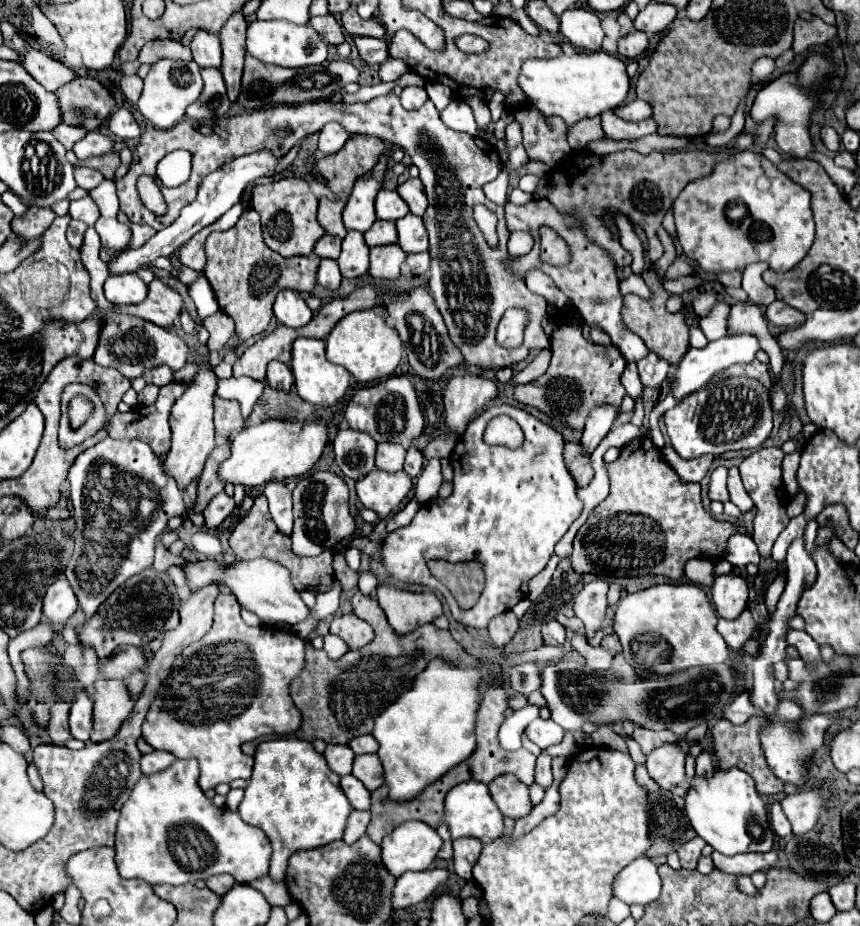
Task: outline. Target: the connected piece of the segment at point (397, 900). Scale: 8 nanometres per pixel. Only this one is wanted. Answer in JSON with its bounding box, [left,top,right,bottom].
[393,869,449,909]

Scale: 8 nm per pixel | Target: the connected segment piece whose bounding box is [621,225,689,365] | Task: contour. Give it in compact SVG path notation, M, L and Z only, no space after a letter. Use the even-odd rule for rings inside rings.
M633 225L633 231L637 233L637 237L641 239L643 243L643 255L645 255L645 269L643 269L643 279L647 283L647 287L651 289L651 297L649 299L643 299L639 295L625 295L625 301L623 301L623 309L621 309L621 319L623 319L623 325L637 333L637 335L649 335L649 347L653 353L657 353L661 359L665 357L667 363L671 365L677 365L679 359L685 355L685 351L689 349L689 327L687 327L687 321L685 321L685 311L677 311L677 313L671 313L667 311L667 299L669 299L669 293L665 291L663 287L663 279L655 273L653 269L653 263L647 259L647 235L645 231L639 227L639 225Z

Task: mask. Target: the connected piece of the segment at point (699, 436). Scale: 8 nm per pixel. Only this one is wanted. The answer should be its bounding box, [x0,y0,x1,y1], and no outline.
[665,377,771,459]

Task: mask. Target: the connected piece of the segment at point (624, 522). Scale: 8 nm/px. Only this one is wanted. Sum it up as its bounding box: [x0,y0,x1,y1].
[573,437,749,579]

